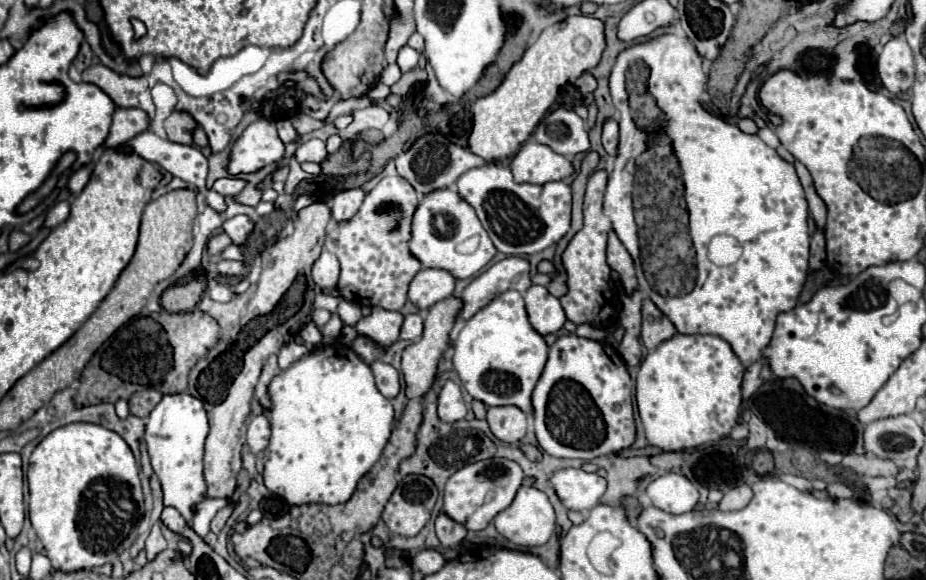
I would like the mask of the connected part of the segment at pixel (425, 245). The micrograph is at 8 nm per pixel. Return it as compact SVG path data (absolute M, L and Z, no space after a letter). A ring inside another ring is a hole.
M447 188L439 190L439 192L431 192L423 198L423 202L419 204L419 208L413 216L411 234L413 234L411 244L409 244L411 254L425 268L443 268L443 270L449 270L455 278L469 278L469 276L477 274L497 252L489 234L481 226L475 210L457 192L447 190ZM435 214L441 214L441 216L435 216ZM473 236L481 238L481 246L477 246L469 254L459 252L459 244L467 242Z

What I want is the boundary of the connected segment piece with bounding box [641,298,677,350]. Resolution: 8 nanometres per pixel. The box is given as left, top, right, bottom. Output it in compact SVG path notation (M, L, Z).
M645 298L643 300L643 344L647 346L647 350L655 350L661 342L669 340L675 334L675 326L659 312L659 308Z

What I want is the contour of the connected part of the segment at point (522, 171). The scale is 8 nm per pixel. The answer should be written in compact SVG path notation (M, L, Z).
M529 140L513 156L511 172L519 184L545 184L553 180L565 180L573 174L573 166L565 156L553 152L543 144L535 144L535 140Z

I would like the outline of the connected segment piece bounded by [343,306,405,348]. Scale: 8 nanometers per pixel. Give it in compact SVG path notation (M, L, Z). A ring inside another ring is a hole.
M375 306L369 316L357 322L357 326L343 326L343 344L351 344L357 334L365 334L377 344L389 348L399 338L403 320L405 316L401 312L391 312Z

